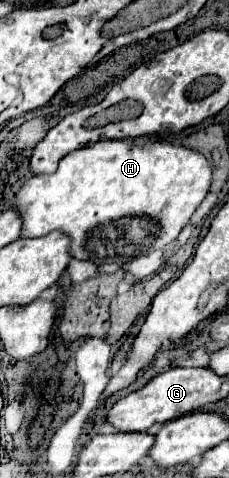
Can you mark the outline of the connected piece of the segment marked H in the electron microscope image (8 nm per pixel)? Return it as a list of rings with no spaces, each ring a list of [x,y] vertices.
[[[100,140],[96,144],[90,144],[90,146],[84,146],[80,150],[74,150],[72,154],[66,154],[60,164],[58,164],[58,170],[54,174],[42,174],[42,176],[32,176],[26,180],[26,184],[18,190],[16,194],[16,210],[22,214],[24,218],[24,226],[22,226],[22,236],[24,238],[36,238],[36,236],[44,236],[44,234],[50,234],[52,230],[62,230],[66,232],[70,238],[72,238],[72,256],[74,258],[80,258],[80,260],[92,260],[96,264],[124,264],[136,256],[142,256],[142,254],[150,254],[154,250],[160,250],[164,246],[168,246],[170,242],[174,242],[180,234],[180,230],[190,222],[192,214],[196,212],[196,208],[202,204],[202,200],[206,198],[208,190],[210,190],[210,184],[212,184],[212,162],[200,154],[198,150],[192,150],[190,146],[184,146],[176,140],[148,140],[144,146],[136,146],[128,140]]]

